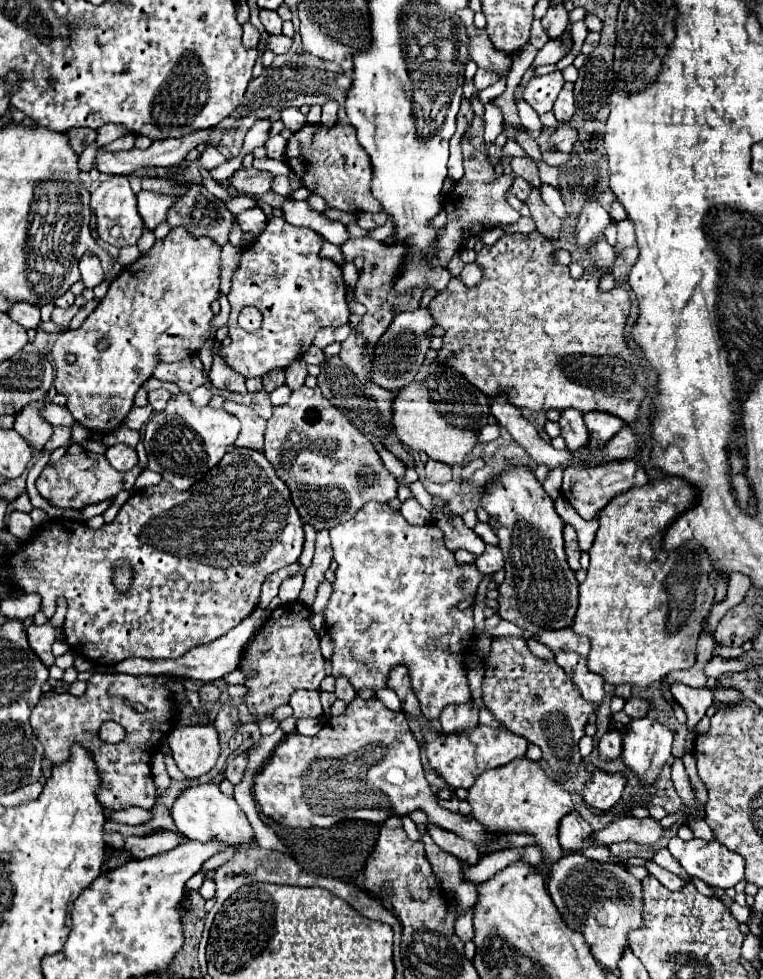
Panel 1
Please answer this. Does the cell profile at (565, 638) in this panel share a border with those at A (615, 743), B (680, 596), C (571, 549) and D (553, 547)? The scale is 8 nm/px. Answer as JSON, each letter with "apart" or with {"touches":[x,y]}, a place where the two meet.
{"A":"apart","B":{"touches":[584,636]},"C":"apart","D":{"touches":[553,630]}}

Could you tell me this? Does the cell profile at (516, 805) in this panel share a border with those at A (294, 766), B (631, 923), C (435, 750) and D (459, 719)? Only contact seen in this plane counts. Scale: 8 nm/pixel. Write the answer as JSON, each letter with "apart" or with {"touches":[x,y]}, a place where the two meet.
{"A":{"touches":[482,826]},"B":{"touches":[552,866]},"C":{"touches":[495,768]},"D":"apart"}

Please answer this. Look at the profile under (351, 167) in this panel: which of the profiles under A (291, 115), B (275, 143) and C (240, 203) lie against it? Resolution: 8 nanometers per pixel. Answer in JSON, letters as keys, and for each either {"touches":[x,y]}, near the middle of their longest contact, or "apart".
{"A":{"touches":[300,127]},"B":{"touches":[284,150]},"C":"apart"}

